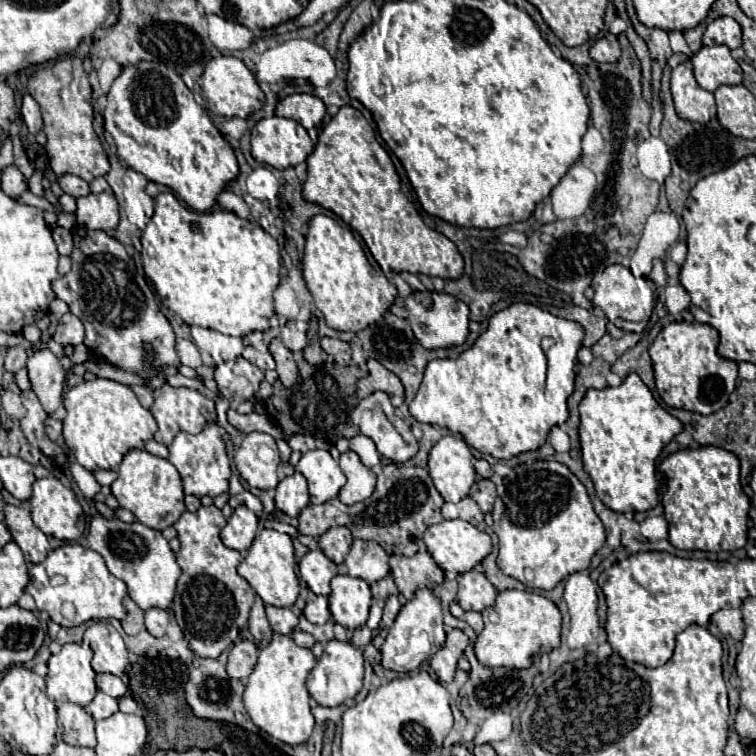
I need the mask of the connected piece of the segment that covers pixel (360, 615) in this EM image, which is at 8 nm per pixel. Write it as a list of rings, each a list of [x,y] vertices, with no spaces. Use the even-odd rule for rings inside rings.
[[[335,576],[331,580],[329,594],[333,620],[349,630],[363,626],[369,616],[371,598],[371,588],[365,580],[353,576]]]

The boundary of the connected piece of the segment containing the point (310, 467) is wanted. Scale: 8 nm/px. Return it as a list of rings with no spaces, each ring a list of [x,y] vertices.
[[[309,450],[295,464],[295,472],[301,472],[309,484],[311,504],[323,504],[337,498],[345,486],[345,474],[331,458],[329,450]]]

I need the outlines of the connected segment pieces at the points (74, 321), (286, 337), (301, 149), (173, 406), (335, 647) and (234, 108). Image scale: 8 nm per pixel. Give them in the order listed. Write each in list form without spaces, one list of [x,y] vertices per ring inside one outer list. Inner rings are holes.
[[[67,312],[65,316],[61,316],[61,320],[59,320],[59,324],[57,324],[51,338],[61,346],[69,346],[69,344],[77,346],[85,338],[85,328],[83,328],[81,320],[75,314]]]
[[[287,320],[287,324],[283,326],[283,330],[281,330],[281,340],[283,340],[283,344],[285,344],[291,352],[299,352],[299,350],[303,350],[303,348],[307,346],[305,334],[303,334],[301,330],[297,330],[297,326],[295,326],[293,320]]]
[[[263,118],[251,130],[251,154],[257,162],[277,170],[297,166],[313,152],[307,130],[289,118]]]
[[[163,384],[161,388],[153,390],[153,398],[155,398],[155,402],[151,406],[151,414],[155,416],[155,420],[159,424],[159,430],[155,432],[155,440],[165,446],[169,446],[179,432],[199,434],[209,422],[217,420],[215,402],[193,388],[173,388],[169,384]]]
[[[331,640],[325,646],[323,656],[319,658],[317,666],[311,670],[311,676],[307,678],[307,690],[311,698],[319,706],[339,706],[347,698],[355,698],[363,688],[363,654],[359,648],[355,648],[351,642],[339,642]]]
[[[217,56],[213,60],[209,60],[205,72],[203,72],[203,98],[207,100],[207,108],[213,114],[225,116],[225,118],[247,118],[249,114],[253,114],[255,110],[261,110],[265,104],[265,94],[259,88],[255,76],[251,74],[251,70],[243,64],[241,58],[235,56]]]

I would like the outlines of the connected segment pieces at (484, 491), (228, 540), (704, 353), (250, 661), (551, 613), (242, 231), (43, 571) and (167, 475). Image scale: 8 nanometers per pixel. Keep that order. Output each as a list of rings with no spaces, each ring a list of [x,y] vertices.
[[[479,480],[471,486],[469,496],[479,504],[479,508],[483,512],[491,512],[493,510],[493,502],[495,502],[495,484],[491,480]]]
[[[237,506],[227,520],[227,526],[221,530],[221,540],[227,548],[237,552],[247,552],[253,538],[259,532],[259,519],[247,506]]]
[[[671,322],[665,326],[653,344],[649,354],[653,360],[657,392],[667,406],[685,408],[699,414],[713,414],[727,406],[729,394],[737,386],[737,364],[717,354],[719,332],[709,324],[699,322]]]
[[[241,640],[241,642],[237,642],[237,644],[231,648],[231,652],[229,652],[227,674],[229,674],[231,678],[245,680],[245,678],[253,672],[255,660],[257,660],[257,646],[255,646],[255,642]]]
[[[503,590],[497,596],[495,606],[483,612],[485,628],[477,636],[475,654],[483,666],[505,666],[505,668],[529,668],[533,654],[547,646],[547,652],[559,646],[561,634],[561,612],[559,608],[541,594],[527,590]]]
[[[163,192],[155,198],[155,214],[142,232],[141,244],[143,269],[148,280],[153,282],[157,296],[189,326],[211,328],[227,336],[245,336],[269,328],[269,318],[275,314],[273,292],[279,284],[281,254],[277,240],[259,224],[239,218],[229,210],[195,212],[183,206],[175,194]]]
[[[65,544],[53,550],[45,562],[33,564],[29,572],[31,582],[27,592],[35,598],[37,608],[47,612],[51,620],[61,626],[79,626],[89,620],[123,620],[125,616],[123,596],[127,594],[127,586],[107,570],[103,556],[91,548],[83,548],[81,544]]]
[[[135,448],[123,456],[117,474],[119,476],[111,484],[111,492],[117,498],[119,506],[131,510],[141,524],[155,530],[165,530],[167,526],[173,526],[179,520],[179,516],[185,512],[183,482],[177,468],[169,460],[153,456],[147,450]]]

